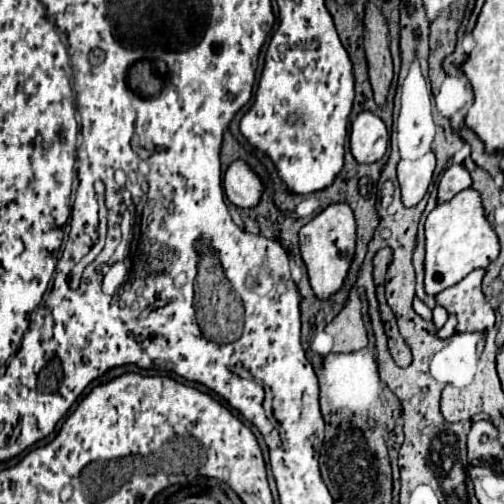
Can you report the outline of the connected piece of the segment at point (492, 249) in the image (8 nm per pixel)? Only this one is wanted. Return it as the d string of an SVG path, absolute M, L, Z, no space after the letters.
M471 188L437 204L425 222L425 292L437 296L441 290L461 282L469 272L485 268L499 256L499 240L483 216L479 194Z

